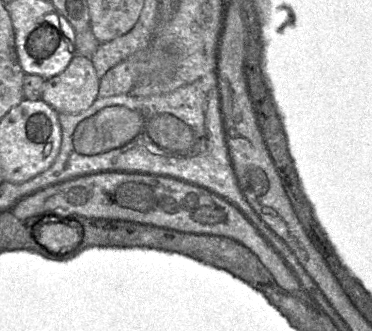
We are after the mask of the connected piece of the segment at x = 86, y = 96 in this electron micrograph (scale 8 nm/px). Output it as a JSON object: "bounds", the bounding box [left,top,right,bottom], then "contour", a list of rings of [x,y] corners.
{"bounds":[41,55,99,114],"contour":[[[76,55],[61,74],[44,82],[41,100],[58,114],[78,114],[99,97],[99,83],[91,59]]]}

